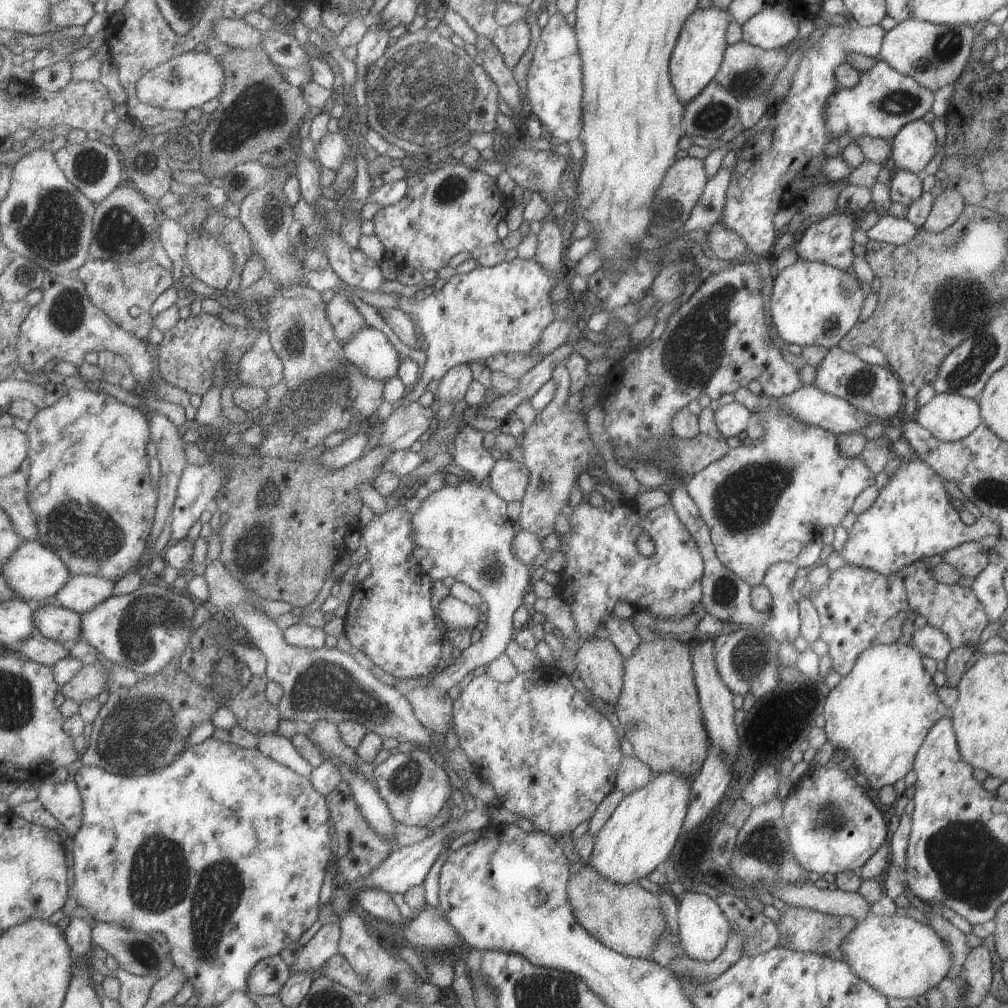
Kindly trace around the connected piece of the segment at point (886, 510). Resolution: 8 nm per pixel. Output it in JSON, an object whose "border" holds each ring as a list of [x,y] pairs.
{"border":[[[902,437],[897,438],[891,444],[891,450],[891,456],[898,457],[903,462],[899,464],[897,472],[889,476],[889,482],[881,490],[878,490],[879,495],[875,498],[875,502],[865,512],[857,515],[855,523],[847,531],[847,540],[845,540],[842,550],[837,552],[847,564],[874,570],[880,575],[893,575],[923,556],[941,554],[959,546],[959,544],[975,542],[985,536],[999,535],[997,526],[987,518],[980,517],[971,526],[965,526],[961,522],[957,510],[954,510],[949,502],[949,495],[943,488],[943,479],[939,478],[918,457],[913,458],[913,448]]]}

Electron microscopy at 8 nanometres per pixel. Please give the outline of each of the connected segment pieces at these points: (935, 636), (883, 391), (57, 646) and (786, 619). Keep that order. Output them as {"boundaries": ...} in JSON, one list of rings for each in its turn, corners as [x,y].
{"boundaries":[[[[929,624],[921,629],[913,629],[911,644],[921,656],[928,656],[935,661],[945,661],[952,649],[947,637]]],[[[838,346],[829,349],[827,356],[821,360],[815,372],[813,386],[819,388],[821,392],[849,402],[857,410],[861,410],[869,416],[875,416],[881,421],[888,419],[895,422],[904,405],[899,382],[888,368],[866,364],[855,354],[844,352]]],[[[37,629],[33,638],[25,640],[23,648],[18,652],[41,664],[55,666],[59,660],[67,658],[70,651],[63,646],[63,643],[47,638]]],[[[779,561],[770,564],[765,570],[761,585],[767,587],[772,596],[772,607],[769,612],[771,618],[765,625],[761,626],[761,632],[773,637],[778,643],[792,643],[795,638],[800,636],[800,618],[798,615],[798,602],[796,601],[796,593],[791,590],[793,578],[795,578],[798,566],[794,562]]]]}

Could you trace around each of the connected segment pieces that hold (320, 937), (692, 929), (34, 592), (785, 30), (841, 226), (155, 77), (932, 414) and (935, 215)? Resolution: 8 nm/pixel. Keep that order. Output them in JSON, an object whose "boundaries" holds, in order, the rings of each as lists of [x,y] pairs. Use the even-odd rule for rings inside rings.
{"boundaries":[[[[340,923],[323,925],[313,938],[301,948],[299,958],[290,966],[292,974],[322,970],[327,961],[339,952],[341,937],[342,926]]],[[[706,891],[685,893],[681,892],[677,897],[676,922],[678,926],[678,937],[682,952],[698,960],[699,962],[711,962],[715,960],[725,948],[731,927],[717,903]]],[[[25,539],[25,544],[21,544],[16,554],[5,563],[5,568],[1,573],[17,592],[17,596],[31,605],[47,600],[51,596],[57,596],[61,588],[65,588],[65,584],[72,579],[68,565],[54,550],[46,548],[41,541],[28,539]]],[[[784,3],[765,4],[763,9],[740,24],[742,40],[763,50],[785,46],[797,36],[797,22],[799,18],[800,16]]],[[[835,210],[825,220],[811,224],[794,242],[792,249],[798,259],[847,270],[851,268],[854,258],[853,228],[851,214]]],[[[189,52],[182,56],[175,56],[168,62],[159,64],[153,71],[147,72],[137,87],[137,96],[142,103],[153,107],[165,108],[169,110],[179,110],[186,112],[189,108],[199,108],[209,100],[219,99],[225,87],[225,70],[221,66],[220,60],[209,52]]],[[[953,393],[936,394],[927,404],[918,408],[913,419],[921,428],[925,428],[936,440],[953,443],[968,436],[982,423],[977,400]]],[[[946,189],[934,199],[922,228],[935,234],[943,232],[945,228],[955,223],[962,214],[964,206],[964,198],[956,189]]]]}

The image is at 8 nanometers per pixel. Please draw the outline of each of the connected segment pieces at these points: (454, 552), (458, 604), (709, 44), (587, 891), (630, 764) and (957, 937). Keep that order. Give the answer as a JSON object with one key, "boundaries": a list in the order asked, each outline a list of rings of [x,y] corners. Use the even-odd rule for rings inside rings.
{"boundaries":[[[[467,424],[461,426],[452,454],[454,465],[465,470],[470,480],[467,482],[463,478],[457,486],[445,486],[431,493],[413,516],[413,542],[417,548],[427,550],[427,556],[433,561],[429,571],[432,579],[451,576],[477,591],[483,603],[489,604],[489,628],[483,632],[483,637],[464,650],[455,662],[432,676],[429,684],[444,691],[458,685],[475,668],[487,667],[506,652],[517,633],[513,616],[524,605],[523,598],[529,586],[529,570],[513,552],[517,532],[507,514],[509,504],[493,491],[490,484],[490,475],[498,461],[483,444],[485,434]]],[[[450,594],[439,602],[437,611],[447,629],[475,630],[481,622],[482,612],[478,608],[466,604],[463,600],[459,600]]],[[[717,7],[699,8],[687,16],[668,60],[669,82],[673,86],[679,104],[685,106],[714,79],[727,45],[725,33],[730,22],[726,9]]],[[[589,866],[568,880],[568,901],[580,925],[600,943],[624,957],[649,959],[658,939],[668,932],[656,893],[643,889],[638,883],[610,883]]],[[[633,754],[620,760],[615,787],[621,790],[623,795],[628,795],[644,787],[654,776],[652,770]]],[[[936,908],[931,909],[934,909],[933,912],[935,915],[926,917],[929,922],[928,926],[941,937],[941,940],[950,952],[950,965],[946,977],[955,981],[960,975],[964,960],[966,959],[970,948],[965,942],[965,935],[963,932],[951,925],[951,923],[944,917],[939,917]]]]}

